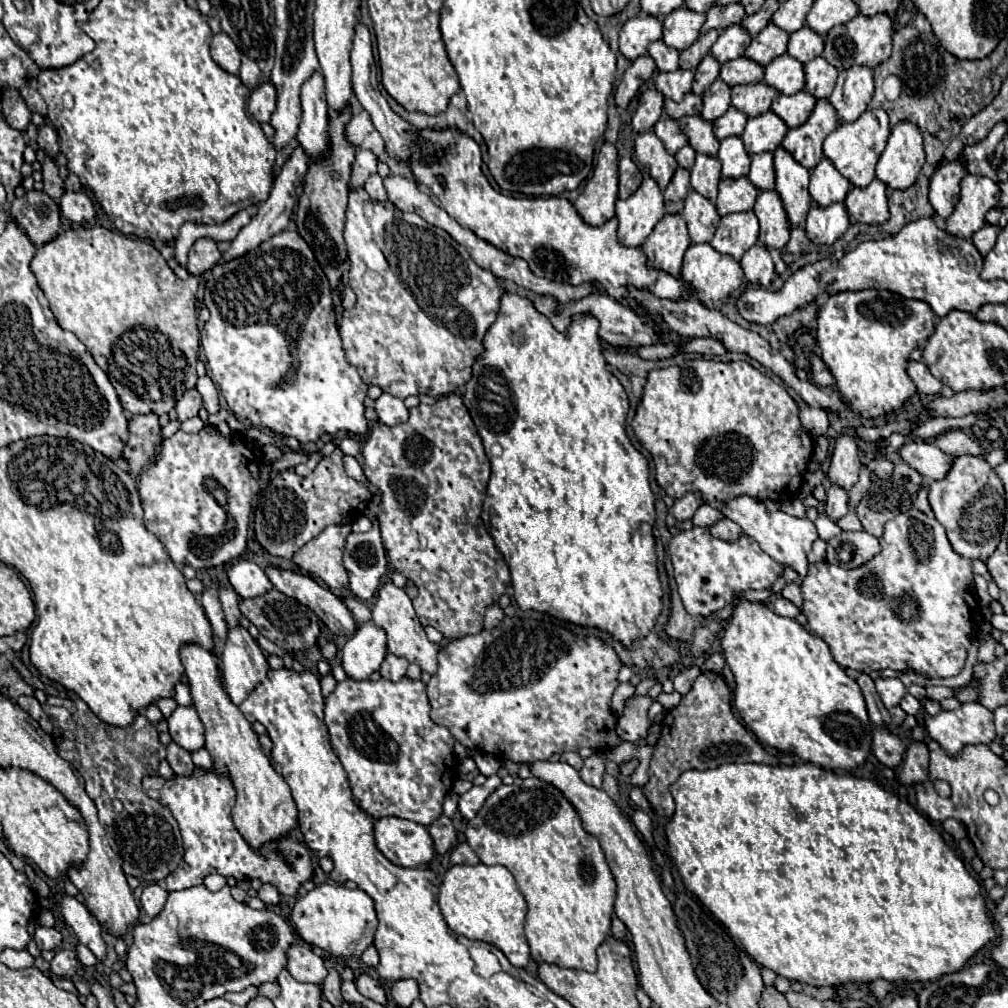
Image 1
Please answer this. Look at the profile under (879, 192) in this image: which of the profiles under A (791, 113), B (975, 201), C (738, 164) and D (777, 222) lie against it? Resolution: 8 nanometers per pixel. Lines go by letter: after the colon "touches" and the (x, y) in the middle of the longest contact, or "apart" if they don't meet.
A: apart
B: apart
C: apart
D: apart

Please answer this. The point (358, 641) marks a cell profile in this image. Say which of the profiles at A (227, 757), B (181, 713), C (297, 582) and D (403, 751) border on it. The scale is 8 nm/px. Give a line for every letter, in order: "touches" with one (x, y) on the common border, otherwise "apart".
A: apart
B: apart
C: touches (354, 631)
D: touches (357, 679)

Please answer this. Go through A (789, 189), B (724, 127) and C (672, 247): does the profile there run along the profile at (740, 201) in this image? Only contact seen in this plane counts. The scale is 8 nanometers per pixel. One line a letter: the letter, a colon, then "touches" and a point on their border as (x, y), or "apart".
A: apart
B: apart
C: apart

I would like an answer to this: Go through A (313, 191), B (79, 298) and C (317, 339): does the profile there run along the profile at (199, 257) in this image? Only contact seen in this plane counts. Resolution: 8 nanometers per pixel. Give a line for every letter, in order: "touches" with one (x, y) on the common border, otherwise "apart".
A: apart
B: touches (196, 275)
C: touches (212, 269)

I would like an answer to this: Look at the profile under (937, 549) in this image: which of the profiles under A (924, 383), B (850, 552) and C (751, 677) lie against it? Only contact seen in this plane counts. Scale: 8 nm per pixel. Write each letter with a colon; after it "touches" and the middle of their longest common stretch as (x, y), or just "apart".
A: apart
B: touches (861, 565)
C: touches (826, 645)

